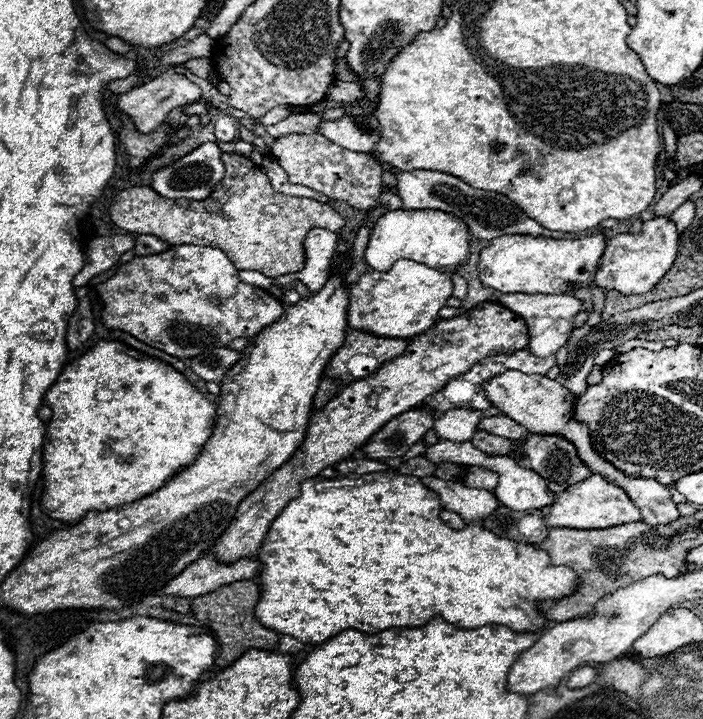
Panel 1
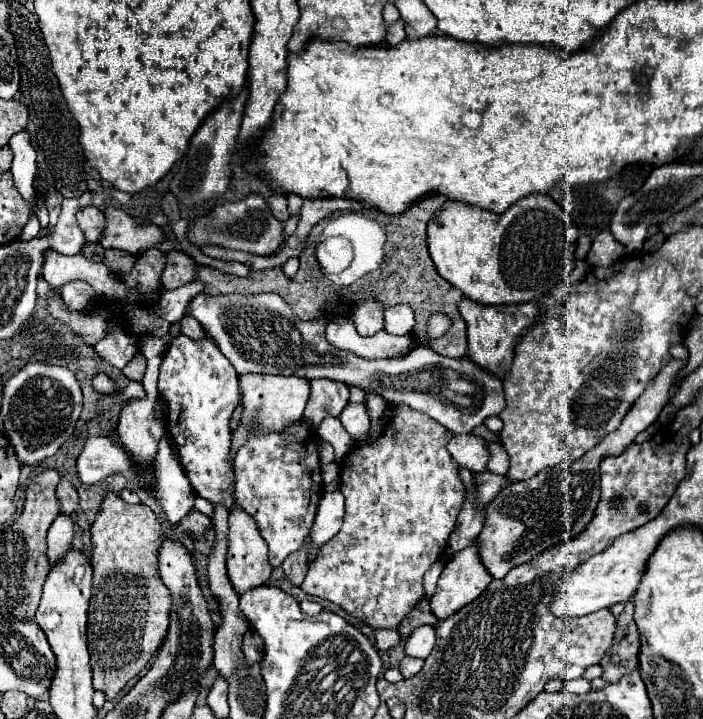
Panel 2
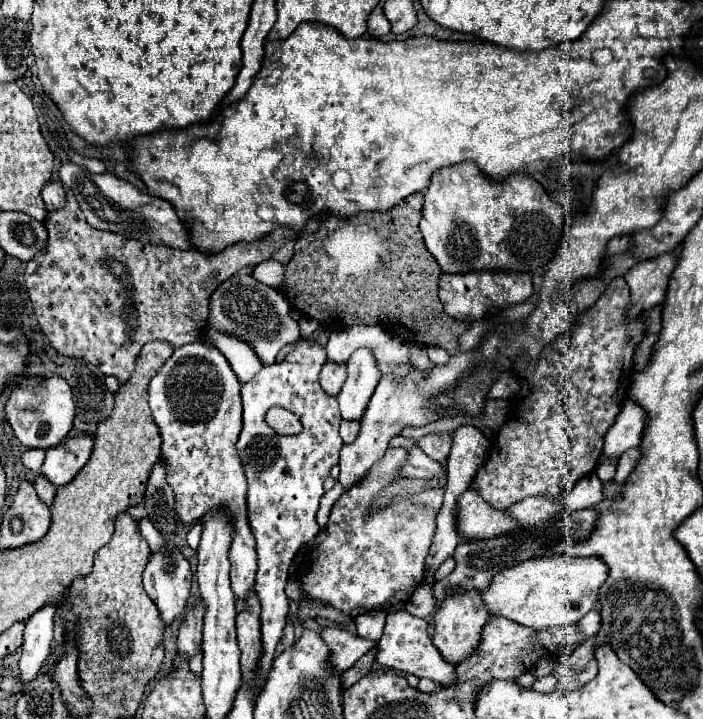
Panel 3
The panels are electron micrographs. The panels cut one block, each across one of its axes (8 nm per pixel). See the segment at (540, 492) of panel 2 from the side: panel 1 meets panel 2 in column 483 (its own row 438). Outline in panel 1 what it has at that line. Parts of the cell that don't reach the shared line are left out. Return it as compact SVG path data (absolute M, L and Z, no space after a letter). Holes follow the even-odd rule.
M530 434L530 438L524 442L516 442L522 446L522 452L524 456L522 458L516 458L514 460L522 466L522 468L530 468L534 472L538 472L544 480L546 480L546 486L554 492L554 494L562 494L564 488L570 488L582 480L586 480L590 476L590 470L582 464L582 460L578 458L578 452L574 448L572 442L564 440L562 436L542 436L542 434Z

